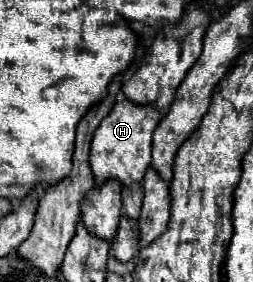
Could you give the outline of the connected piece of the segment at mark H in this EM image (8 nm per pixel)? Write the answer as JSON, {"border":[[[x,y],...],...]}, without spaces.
{"border":[[[124,100],[114,104],[112,112],[100,122],[92,138],[90,150],[90,166],[94,172],[96,186],[108,180],[120,180],[124,186],[142,182],[146,168],[152,162],[152,134],[160,122],[162,114],[154,106],[140,106]]]}

